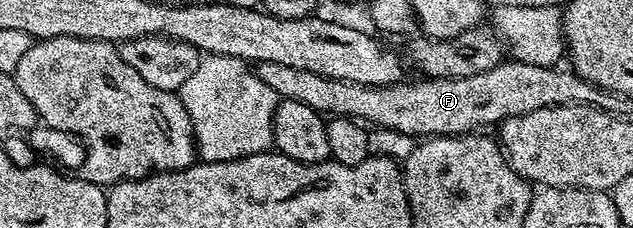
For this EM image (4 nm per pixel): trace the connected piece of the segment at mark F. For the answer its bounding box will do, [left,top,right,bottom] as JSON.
[254,59,608,139]

